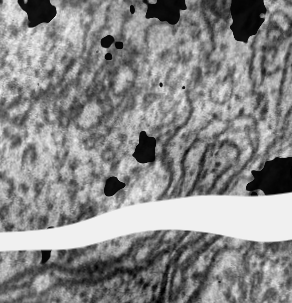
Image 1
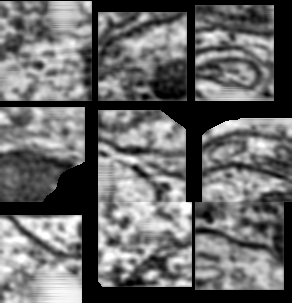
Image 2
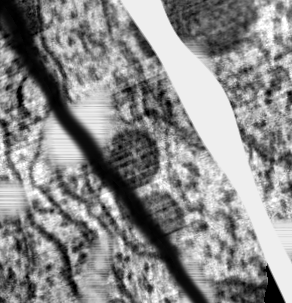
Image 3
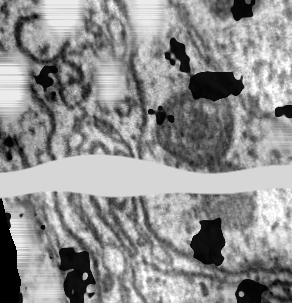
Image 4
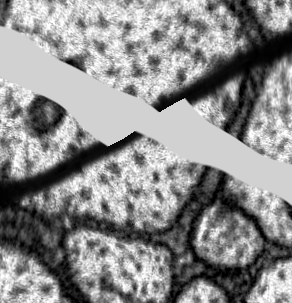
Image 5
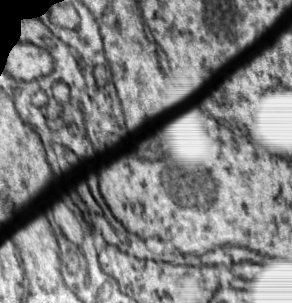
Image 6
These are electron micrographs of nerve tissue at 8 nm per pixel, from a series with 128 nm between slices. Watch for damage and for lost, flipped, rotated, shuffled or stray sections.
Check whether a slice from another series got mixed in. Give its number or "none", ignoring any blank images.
5

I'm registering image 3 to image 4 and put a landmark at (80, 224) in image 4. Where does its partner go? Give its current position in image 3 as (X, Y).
(49, 201)

